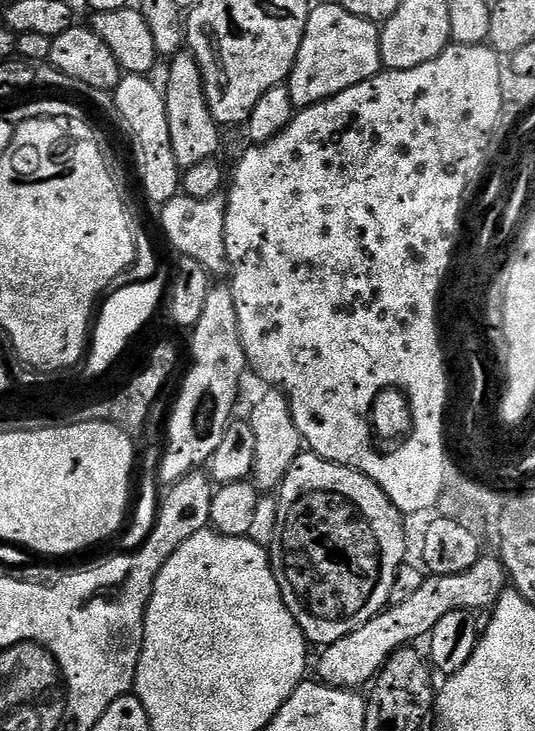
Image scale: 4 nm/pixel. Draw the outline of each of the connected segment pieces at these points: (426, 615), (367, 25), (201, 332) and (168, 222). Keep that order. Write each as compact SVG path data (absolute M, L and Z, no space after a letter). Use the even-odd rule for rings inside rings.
M481 555L470 570L453 576L429 575L422 582L422 590L418 590L406 602L392 604L379 612L370 622L366 622L358 630L338 638L338 642L327 645L320 656L319 679L331 688L363 689L371 685L379 676L384 663L394 655L397 648L415 645L415 640L427 637L454 610L479 613L480 608L491 610L502 598L504 592L509 591L510 581L508 571L504 568L504 561L499 555Z
M340 3L320 4L311 9L306 22L306 34L294 62L294 70L288 75L286 86L297 110L315 104L358 86L358 82L372 80L382 71L380 28L358 14L350 14Z
M212 287L206 298L206 307L202 309L202 318L198 318L190 336L193 368L189 370L176 396L176 405L168 416L168 441L160 460L160 480L164 486L174 485L183 476L203 469L212 459L214 450L218 450L222 434L226 434L233 419L232 407L236 404L240 379L246 373L248 360L244 357L231 287Z
M178 194L170 198L159 209L160 224L164 227L164 236L177 248L180 256L194 258L213 277L229 271L228 255L226 254L226 210L228 201L223 195L217 194L210 198L194 198Z

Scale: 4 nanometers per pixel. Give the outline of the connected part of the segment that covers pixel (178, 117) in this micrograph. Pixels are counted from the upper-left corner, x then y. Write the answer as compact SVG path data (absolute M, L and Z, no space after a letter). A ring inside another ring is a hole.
M180 51L167 64L168 81L163 81L162 91L166 102L166 118L170 118L170 146L174 146L174 158L183 170L198 166L198 162L206 162L217 155L222 128L210 114L202 70L191 51Z

